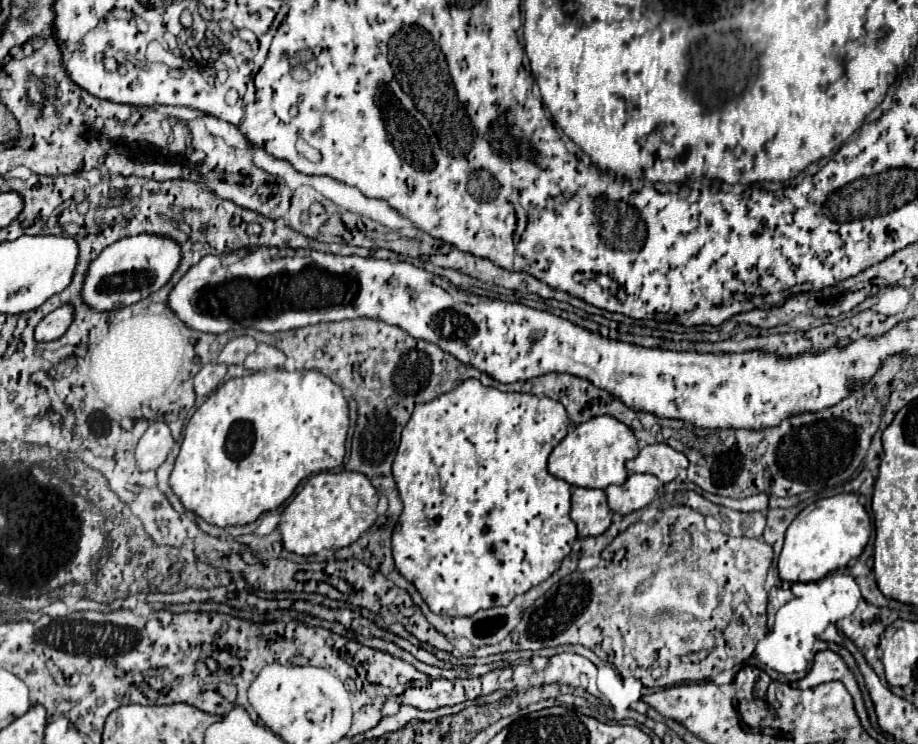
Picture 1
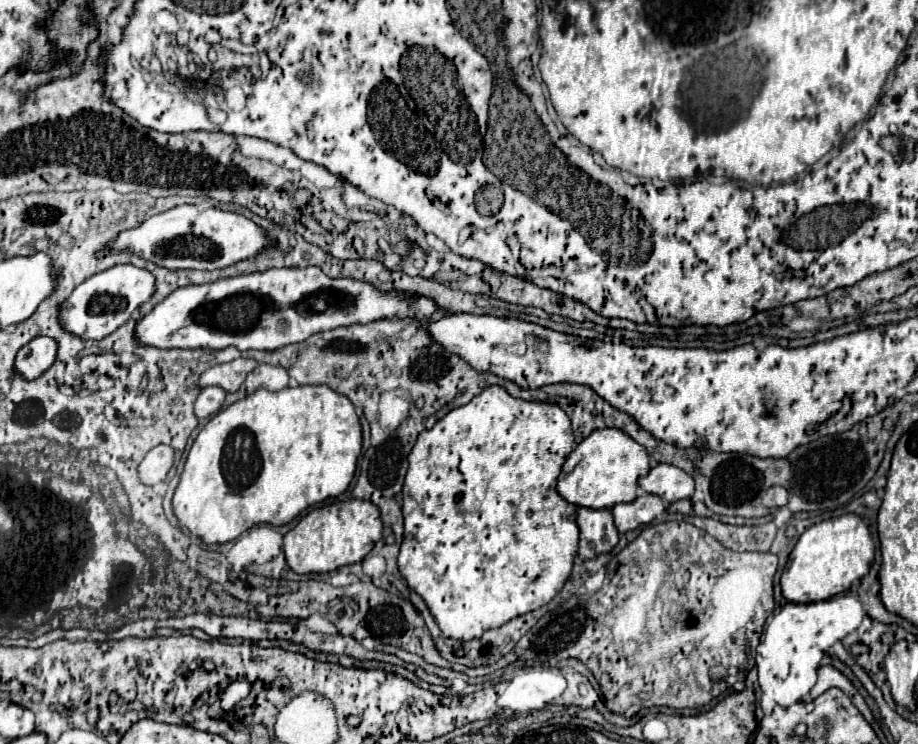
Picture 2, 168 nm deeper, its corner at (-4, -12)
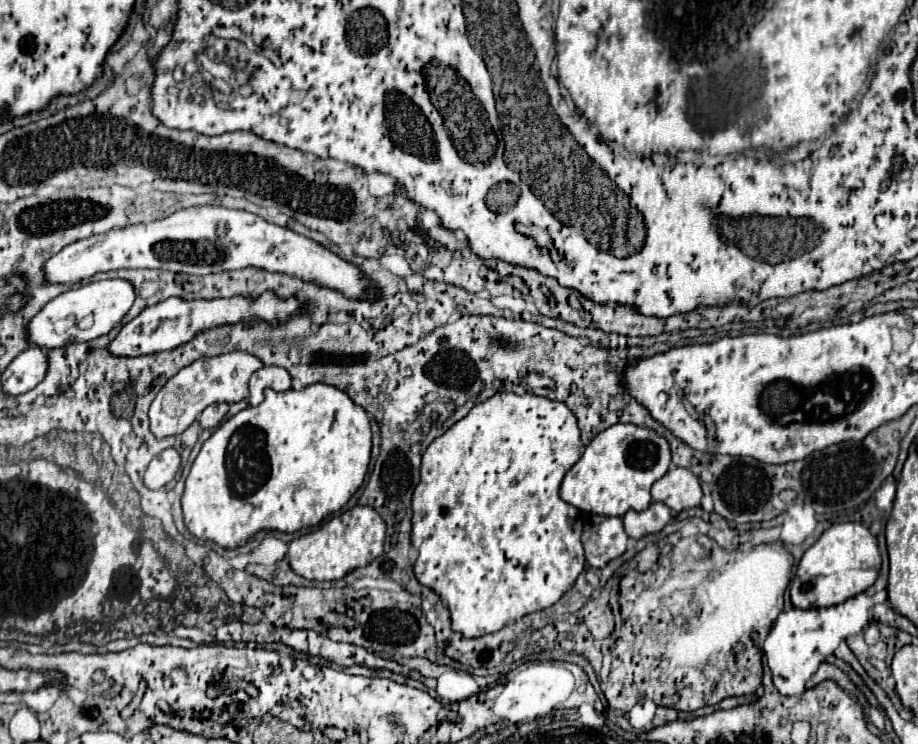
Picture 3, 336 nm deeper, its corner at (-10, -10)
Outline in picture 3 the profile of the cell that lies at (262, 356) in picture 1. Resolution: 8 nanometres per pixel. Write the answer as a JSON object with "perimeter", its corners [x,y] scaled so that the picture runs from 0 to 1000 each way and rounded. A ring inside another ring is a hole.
{"perimeter":[[[303,492],[283,495],[272,508],[272,532],[270,532],[272,546],[281,546],[288,538],[288,522],[296,522],[301,527],[316,524],[318,508],[309,495],[303,495]]]}

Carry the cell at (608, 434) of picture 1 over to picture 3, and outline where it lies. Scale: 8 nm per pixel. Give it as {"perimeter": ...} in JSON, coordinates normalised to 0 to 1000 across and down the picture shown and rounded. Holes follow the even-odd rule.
{"perimeter":[[[669,570],[647,586],[634,616],[617,634],[610,669],[634,688],[654,694],[678,696],[684,685],[704,685],[710,675],[708,656],[728,634],[730,618],[732,608],[723,586],[693,570]]]}

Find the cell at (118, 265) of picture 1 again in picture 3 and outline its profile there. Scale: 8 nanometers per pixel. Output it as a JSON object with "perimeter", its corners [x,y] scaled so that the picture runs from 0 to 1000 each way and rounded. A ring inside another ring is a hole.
{"perimeter":[[[111,376],[111,379],[98,379],[85,387],[76,387],[74,392],[68,392],[59,403],[54,403],[31,435],[28,435],[28,454],[31,462],[41,468],[65,468],[83,460],[96,460],[111,449],[118,449],[133,425],[142,417],[144,406],[148,401],[146,384],[137,382],[137,376]],[[94,425],[102,425],[102,435],[96,444],[85,444],[85,433]]]}

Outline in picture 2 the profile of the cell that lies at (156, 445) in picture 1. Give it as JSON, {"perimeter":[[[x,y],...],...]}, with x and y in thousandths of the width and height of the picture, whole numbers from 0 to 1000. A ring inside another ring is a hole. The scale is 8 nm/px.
{"perimeter":[[[172,597],[159,610],[155,624],[150,626],[153,645],[157,651],[161,651],[161,653],[168,653],[168,651],[176,648],[183,640],[187,624],[190,624],[190,605],[187,605],[187,599]]]}

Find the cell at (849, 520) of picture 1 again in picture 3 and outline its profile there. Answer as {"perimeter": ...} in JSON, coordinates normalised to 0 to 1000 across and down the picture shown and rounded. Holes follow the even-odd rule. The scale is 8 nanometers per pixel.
{"perimeter":[[[908,704],[891,723],[887,734],[876,742],[867,774],[861,782],[861,806],[871,820],[911,815],[948,790],[956,777],[959,761],[961,750],[956,728],[941,704]]]}

